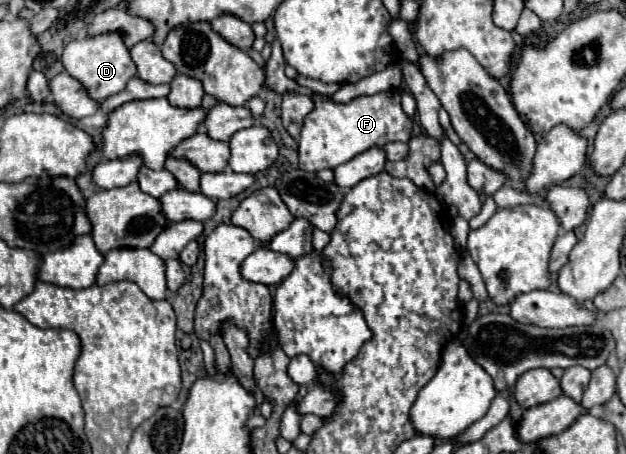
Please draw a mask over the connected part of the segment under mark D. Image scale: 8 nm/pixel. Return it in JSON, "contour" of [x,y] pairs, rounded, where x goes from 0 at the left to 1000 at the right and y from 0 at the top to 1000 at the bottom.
{"contour":[[[187,70],[110,93],[110,101],[104,101],[101,110],[101,145],[110,167],[133,185],[133,194],[152,225],[161,225],[171,211],[193,203],[203,176],[216,167],[216,145],[212,132],[206,128],[206,110],[200,106],[193,75]]]}

